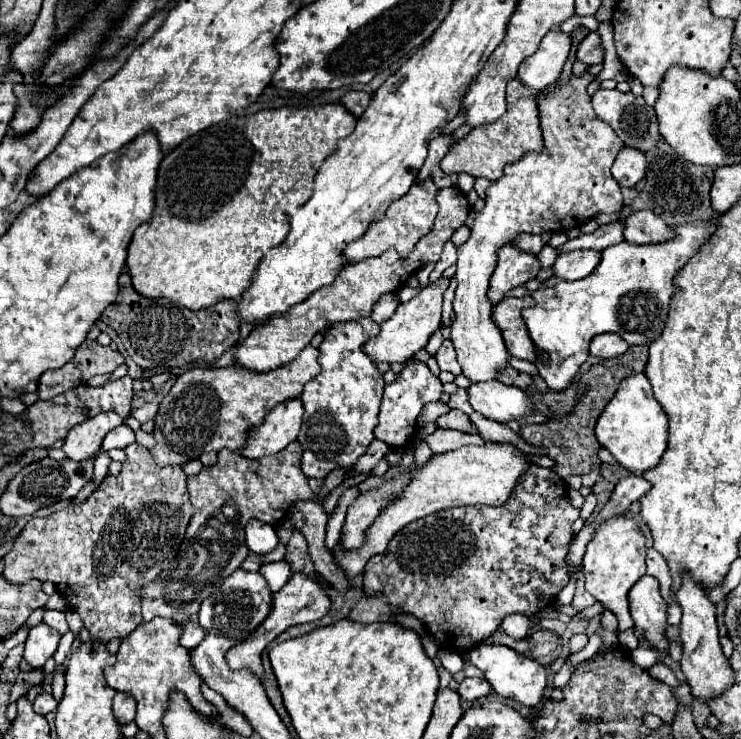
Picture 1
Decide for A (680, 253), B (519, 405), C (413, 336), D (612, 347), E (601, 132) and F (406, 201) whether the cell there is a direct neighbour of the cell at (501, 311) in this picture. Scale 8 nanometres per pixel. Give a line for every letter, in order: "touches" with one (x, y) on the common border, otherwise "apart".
A: touches (526, 326)
B: apart
C: apart
D: apart
E: touches (500, 330)
F: apart

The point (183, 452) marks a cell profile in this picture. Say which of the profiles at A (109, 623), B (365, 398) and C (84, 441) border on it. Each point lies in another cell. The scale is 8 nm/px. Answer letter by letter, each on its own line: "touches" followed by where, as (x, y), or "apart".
A: touches (161, 465)
B: touches (317, 375)
C: apart

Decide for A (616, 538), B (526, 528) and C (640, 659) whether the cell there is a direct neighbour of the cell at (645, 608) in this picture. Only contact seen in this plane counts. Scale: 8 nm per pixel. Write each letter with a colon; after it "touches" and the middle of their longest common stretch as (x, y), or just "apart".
A: touches (628, 600)
B: apart
C: touches (656, 648)

